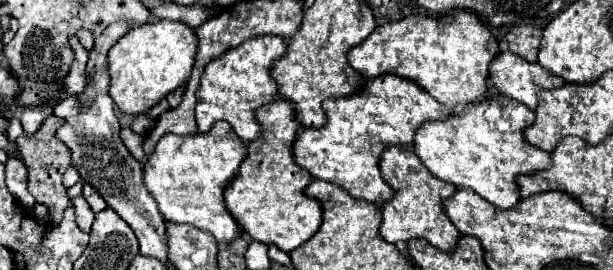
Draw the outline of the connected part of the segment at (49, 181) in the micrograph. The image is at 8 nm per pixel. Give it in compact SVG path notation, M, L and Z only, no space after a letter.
M50 116L36 134L32 134L30 138L26 134L22 134L16 140L16 144L22 152L26 170L28 170L28 192L36 198L36 202L50 208L50 222L58 222L70 202L66 196L66 188L62 184L62 176L64 176L66 168L70 166L70 154L68 154L68 148L58 138L54 138L56 130L60 128L60 122L62 122L62 118Z

